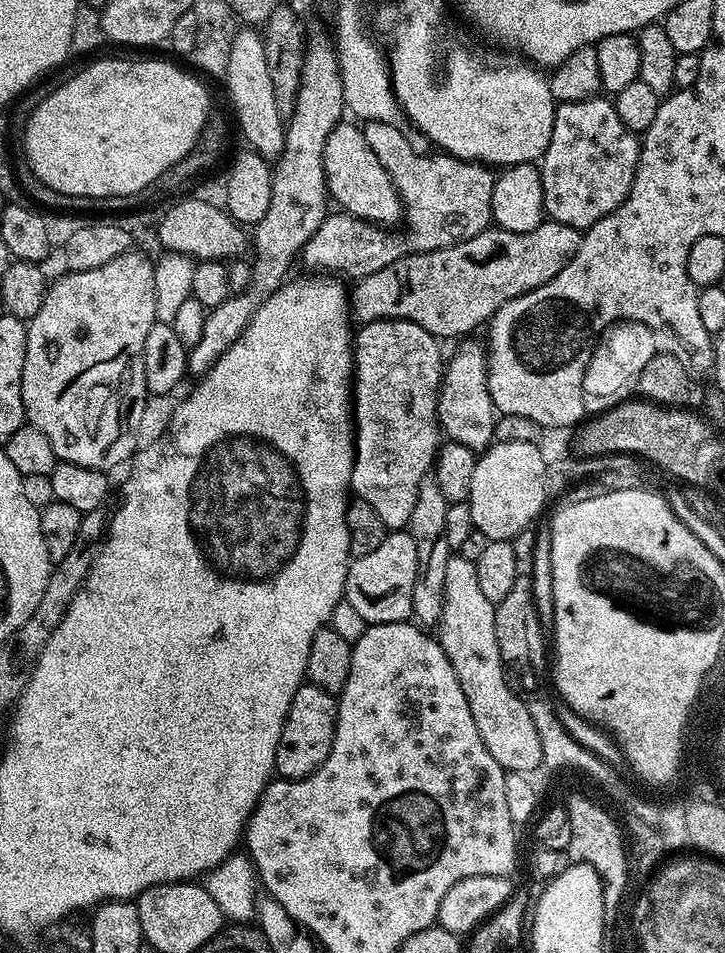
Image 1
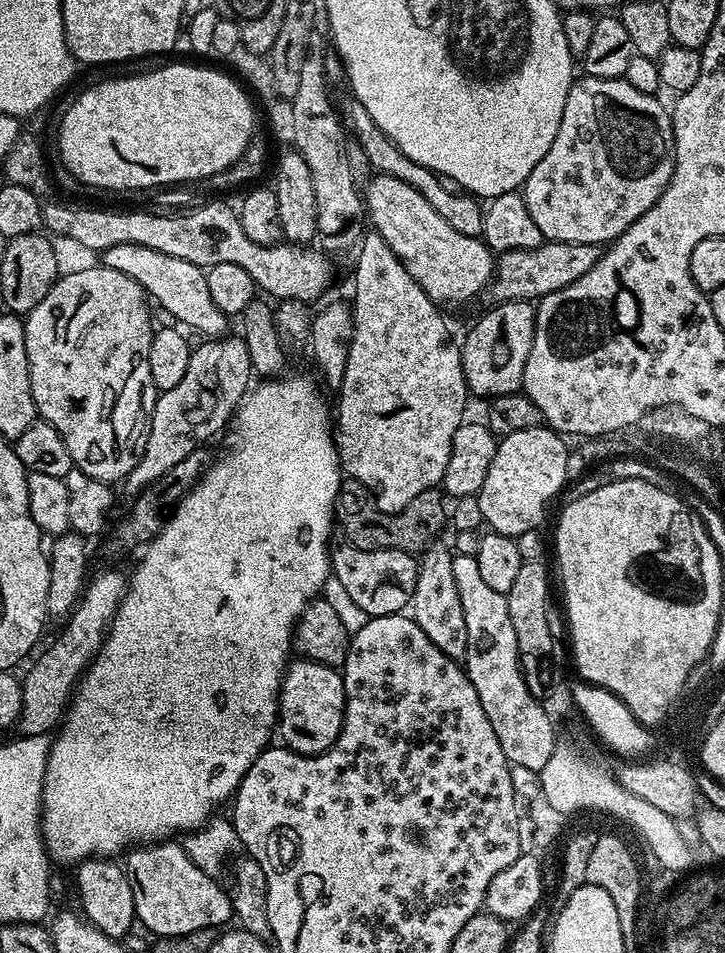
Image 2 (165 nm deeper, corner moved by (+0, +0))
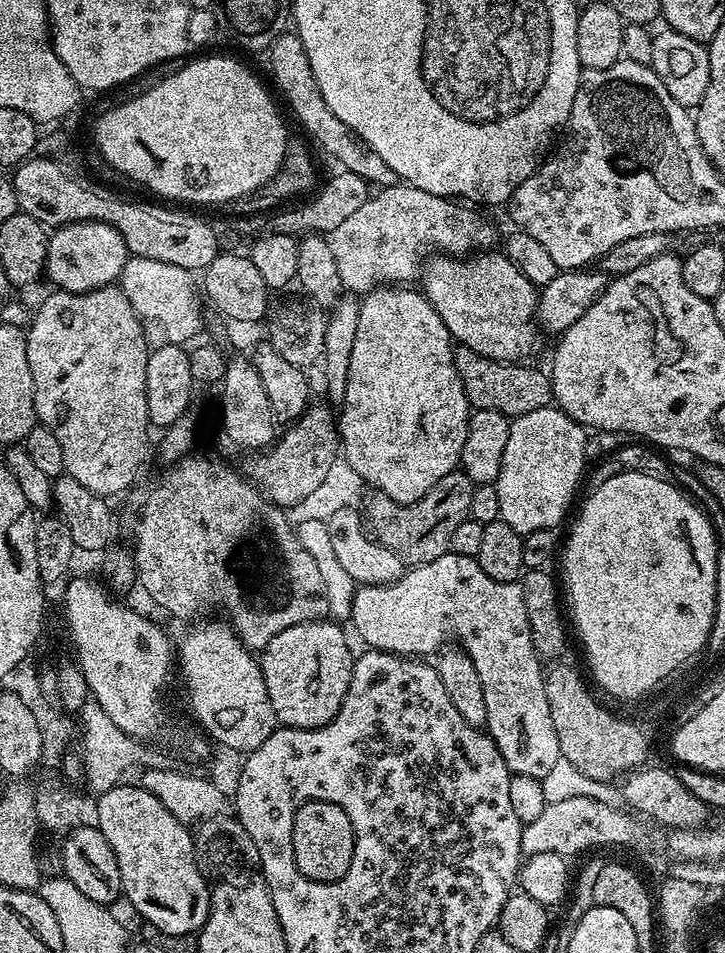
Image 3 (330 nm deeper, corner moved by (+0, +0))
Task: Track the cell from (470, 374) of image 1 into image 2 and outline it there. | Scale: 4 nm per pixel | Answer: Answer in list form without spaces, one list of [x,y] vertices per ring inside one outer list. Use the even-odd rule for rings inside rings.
[[[503,301],[492,307],[461,343],[463,376],[475,397],[491,398],[519,391],[524,381],[530,346],[533,345],[536,313],[529,301]]]

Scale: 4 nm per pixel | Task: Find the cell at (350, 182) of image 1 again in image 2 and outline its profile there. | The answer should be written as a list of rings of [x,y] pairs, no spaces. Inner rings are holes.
[[[395,174],[373,175],[362,193],[362,201],[371,227],[386,238],[386,246],[394,250],[410,278],[422,286],[437,306],[464,304],[489,287],[494,275],[492,249],[480,236],[467,236],[454,230],[454,226],[450,226],[450,222],[446,222],[446,218],[442,218],[442,214],[438,214],[428,199],[414,190],[407,180]]]

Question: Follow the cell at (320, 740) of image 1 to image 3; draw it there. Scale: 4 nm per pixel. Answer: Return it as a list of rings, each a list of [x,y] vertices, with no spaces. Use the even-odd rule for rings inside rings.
[[[331,619],[311,620],[282,634],[274,634],[270,642],[259,653],[262,678],[266,682],[266,694],[270,694],[270,706],[274,706],[277,721],[286,728],[321,728],[329,724],[342,706],[342,698],[350,686],[354,652],[348,649],[348,640],[339,623]]]

